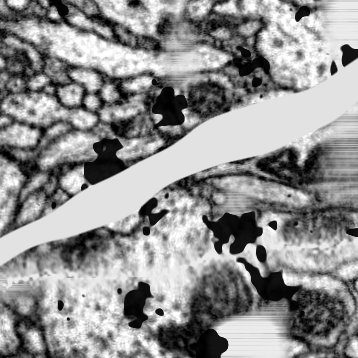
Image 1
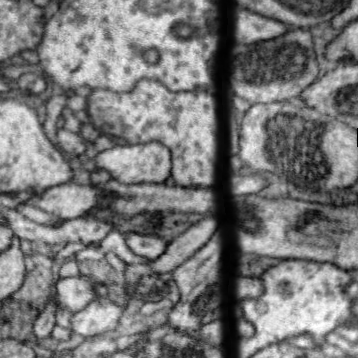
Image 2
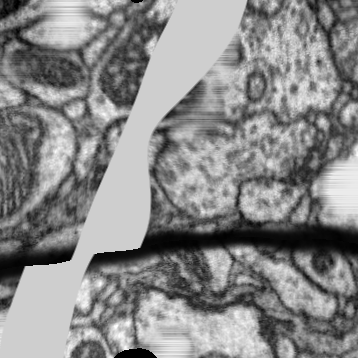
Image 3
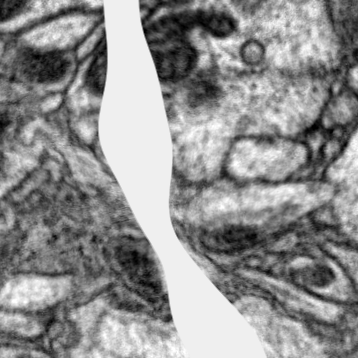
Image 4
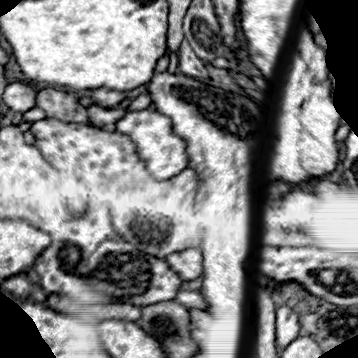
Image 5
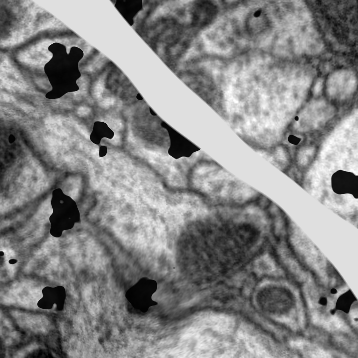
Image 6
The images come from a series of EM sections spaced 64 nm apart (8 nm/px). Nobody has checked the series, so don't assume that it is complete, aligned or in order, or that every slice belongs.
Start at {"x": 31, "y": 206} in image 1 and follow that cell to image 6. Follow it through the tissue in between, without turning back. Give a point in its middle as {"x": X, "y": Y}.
{"x": 305, "y": 155}

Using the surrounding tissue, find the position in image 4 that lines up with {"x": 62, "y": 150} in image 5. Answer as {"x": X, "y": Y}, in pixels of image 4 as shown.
{"x": 297, "y": 85}

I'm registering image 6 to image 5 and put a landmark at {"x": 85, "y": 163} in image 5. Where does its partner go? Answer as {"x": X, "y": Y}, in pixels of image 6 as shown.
{"x": 263, "y": 96}

